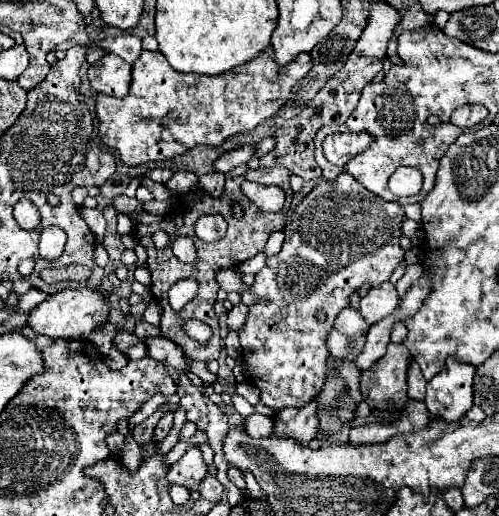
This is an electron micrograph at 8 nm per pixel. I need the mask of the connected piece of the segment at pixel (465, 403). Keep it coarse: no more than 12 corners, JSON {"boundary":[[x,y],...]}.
{"boundary":[[449,358],[427,382],[431,416],[461,420],[473,406],[475,366]]}

